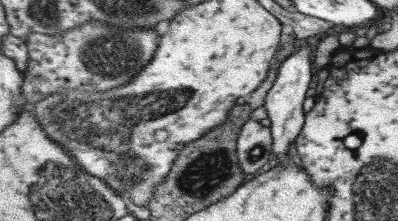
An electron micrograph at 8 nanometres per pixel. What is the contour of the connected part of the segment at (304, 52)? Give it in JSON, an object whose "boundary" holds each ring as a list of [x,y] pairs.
{"boundary":[[[299,40],[298,46],[292,54],[288,55],[277,68],[275,79],[271,87],[266,91],[263,107],[266,109],[266,116],[270,120],[267,126],[271,136],[271,156],[272,162],[287,162],[288,145],[298,136],[303,125],[304,112],[302,110],[302,100],[304,100],[308,84],[310,84],[310,66],[312,56],[308,43]]]}

